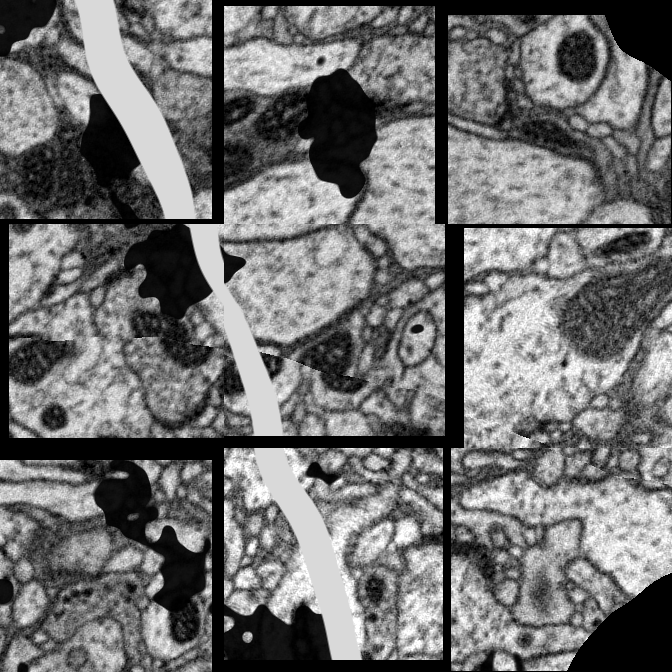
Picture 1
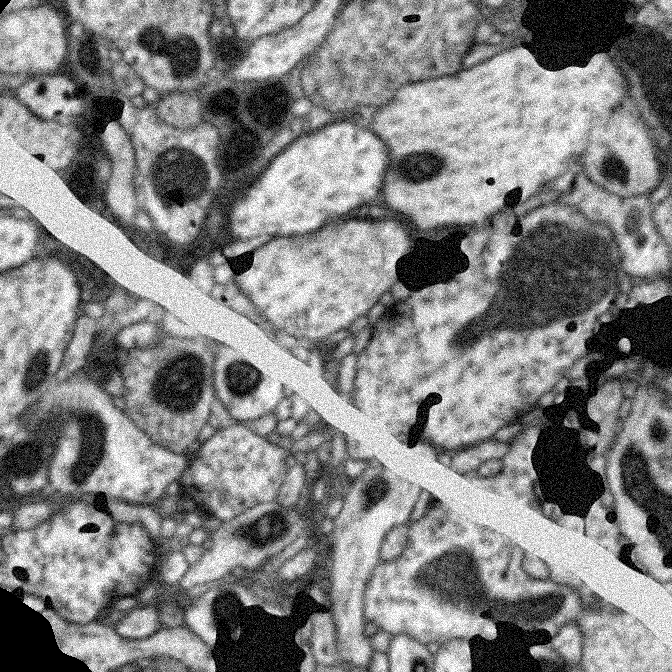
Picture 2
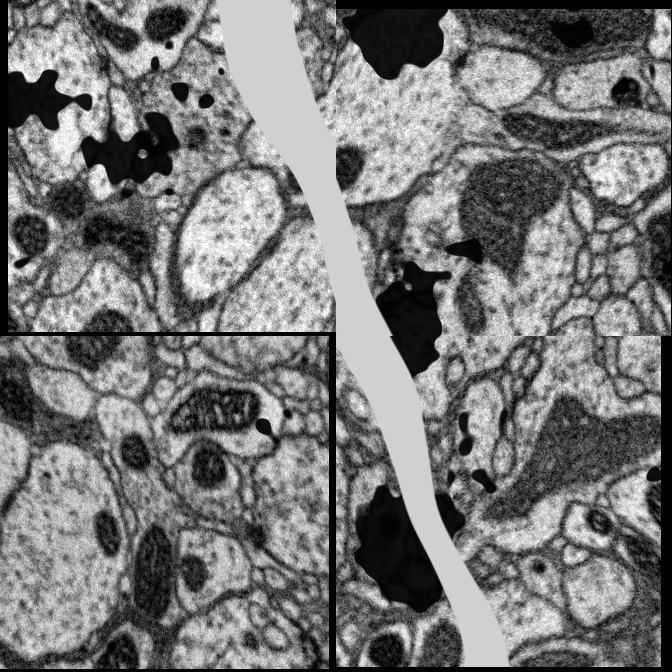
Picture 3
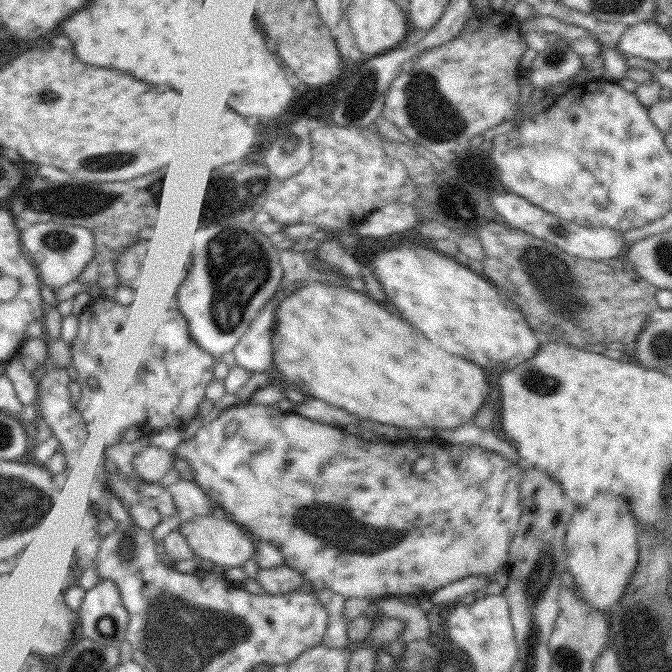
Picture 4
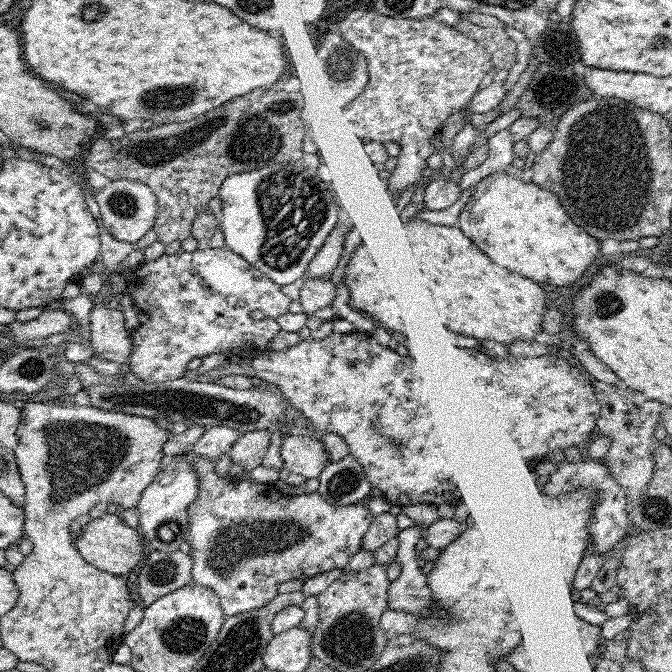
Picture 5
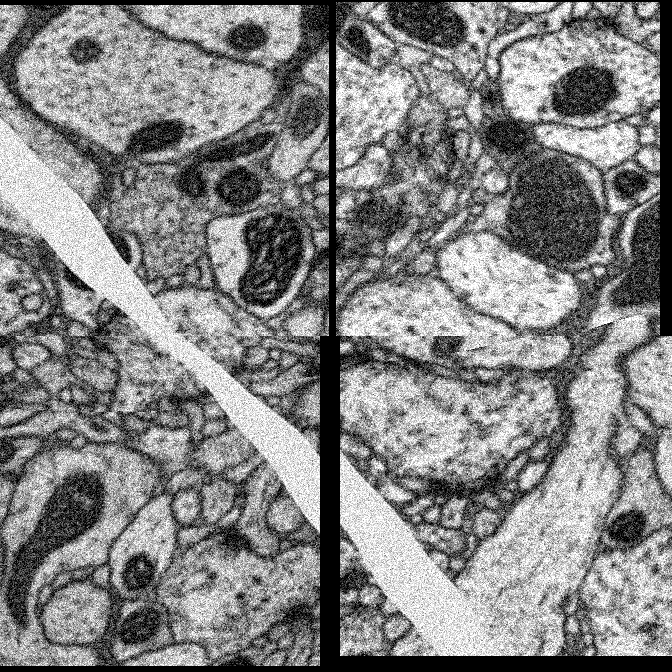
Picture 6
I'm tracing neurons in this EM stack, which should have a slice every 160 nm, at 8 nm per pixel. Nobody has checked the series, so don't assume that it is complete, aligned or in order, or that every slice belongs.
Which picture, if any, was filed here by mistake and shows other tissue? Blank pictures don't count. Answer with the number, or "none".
none

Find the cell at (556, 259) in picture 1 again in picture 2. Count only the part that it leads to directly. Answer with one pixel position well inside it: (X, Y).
(643, 252)

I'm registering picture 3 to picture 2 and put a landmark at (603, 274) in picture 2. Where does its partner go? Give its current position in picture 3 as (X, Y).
(552, 163)

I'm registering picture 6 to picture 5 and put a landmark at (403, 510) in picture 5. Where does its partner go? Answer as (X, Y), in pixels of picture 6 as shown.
(440, 510)

